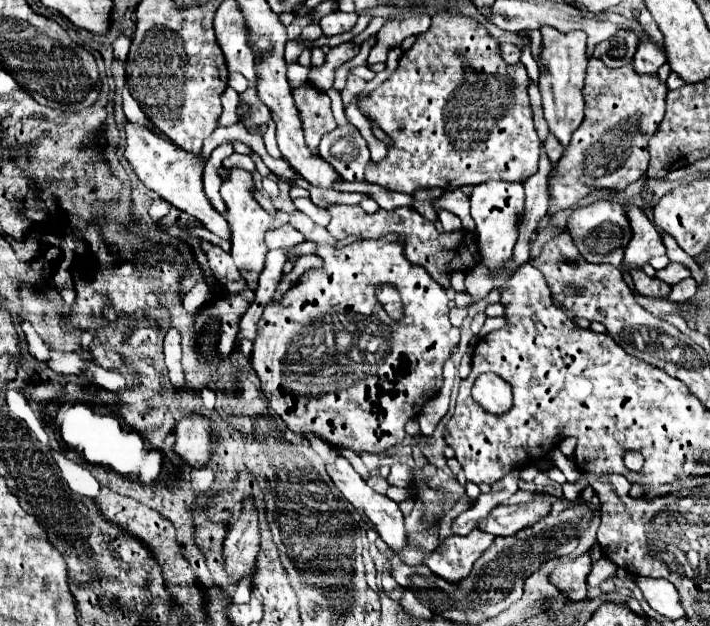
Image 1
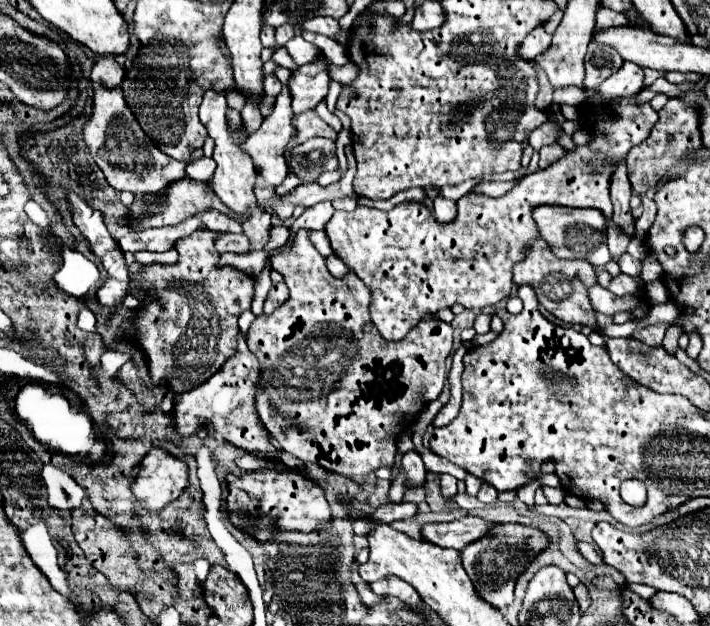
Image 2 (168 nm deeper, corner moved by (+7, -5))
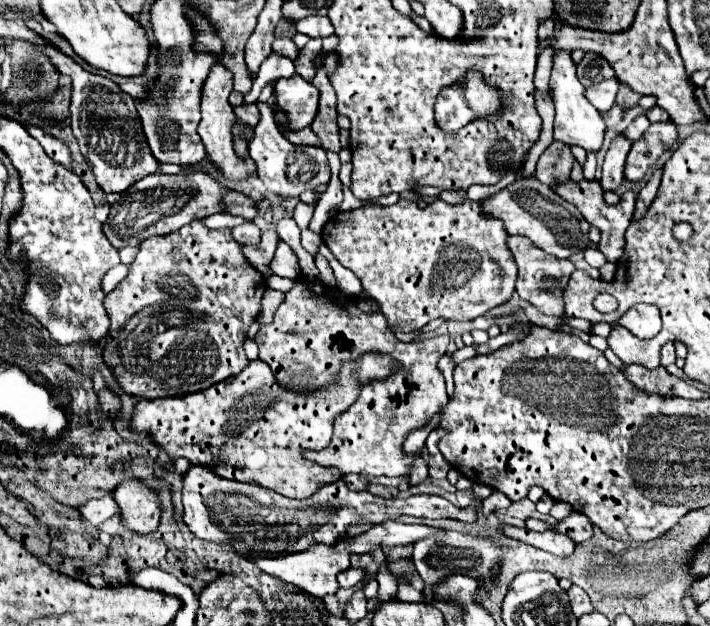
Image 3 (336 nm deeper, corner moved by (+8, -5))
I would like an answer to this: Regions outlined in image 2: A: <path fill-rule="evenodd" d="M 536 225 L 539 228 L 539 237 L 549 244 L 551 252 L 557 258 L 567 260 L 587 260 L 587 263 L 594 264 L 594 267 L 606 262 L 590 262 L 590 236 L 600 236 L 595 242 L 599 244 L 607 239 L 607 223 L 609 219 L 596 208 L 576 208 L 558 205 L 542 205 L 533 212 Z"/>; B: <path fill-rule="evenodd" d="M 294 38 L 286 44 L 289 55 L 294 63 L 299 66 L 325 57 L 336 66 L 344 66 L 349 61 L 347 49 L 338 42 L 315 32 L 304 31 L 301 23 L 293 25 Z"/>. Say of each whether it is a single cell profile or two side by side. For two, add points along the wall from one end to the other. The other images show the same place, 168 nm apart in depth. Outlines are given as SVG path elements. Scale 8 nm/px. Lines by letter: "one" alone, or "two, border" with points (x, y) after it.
A: one
B: two, border (303, 30), (301, 35), (307, 41), (316, 45), (322, 51), (323, 56)

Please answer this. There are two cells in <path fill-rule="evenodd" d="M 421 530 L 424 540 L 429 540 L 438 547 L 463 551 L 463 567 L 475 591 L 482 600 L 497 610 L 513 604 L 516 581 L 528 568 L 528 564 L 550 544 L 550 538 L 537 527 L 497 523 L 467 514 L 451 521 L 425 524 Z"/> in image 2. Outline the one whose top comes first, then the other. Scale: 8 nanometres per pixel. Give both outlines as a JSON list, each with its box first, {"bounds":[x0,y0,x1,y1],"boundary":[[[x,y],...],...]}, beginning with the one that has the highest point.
[{"bounds":[421,514,499,551],"boundary":[[[466,514],[451,521],[425,524],[421,533],[424,540],[429,540],[438,547],[463,551],[468,544],[481,540],[482,536],[490,533],[495,526],[499,526],[496,521]]]},{"bounds":[463,523,550,610],"boundary":[[[499,523],[481,540],[476,540],[463,549],[463,567],[478,596],[493,608],[503,610],[515,600],[516,581],[521,573],[549,544],[550,538],[542,529],[519,523]]]}]

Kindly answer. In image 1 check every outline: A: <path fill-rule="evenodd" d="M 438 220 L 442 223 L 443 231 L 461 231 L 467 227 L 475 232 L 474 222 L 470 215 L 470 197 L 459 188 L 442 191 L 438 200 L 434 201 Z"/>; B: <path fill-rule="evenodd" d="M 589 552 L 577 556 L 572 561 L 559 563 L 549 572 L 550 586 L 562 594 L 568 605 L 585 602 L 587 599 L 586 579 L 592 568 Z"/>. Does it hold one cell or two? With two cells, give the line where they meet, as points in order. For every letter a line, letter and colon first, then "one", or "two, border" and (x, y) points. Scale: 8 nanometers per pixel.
A: two, border (437, 210), (440, 207), (449, 210), (460, 220), (464, 227)
B: one

